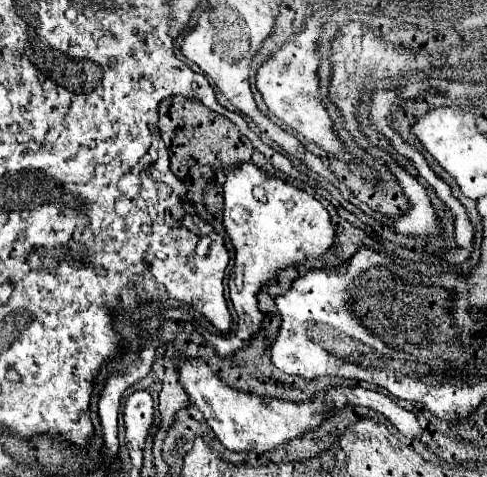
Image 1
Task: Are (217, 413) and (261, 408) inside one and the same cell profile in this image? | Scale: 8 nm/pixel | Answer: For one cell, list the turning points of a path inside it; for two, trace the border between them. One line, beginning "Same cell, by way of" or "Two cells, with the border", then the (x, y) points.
Same cell, by way of (239, 409)

